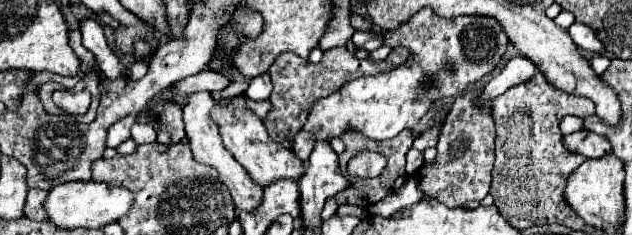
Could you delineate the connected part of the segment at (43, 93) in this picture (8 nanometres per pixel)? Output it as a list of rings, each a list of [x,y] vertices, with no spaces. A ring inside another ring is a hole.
[[[46,82],[46,84],[42,84],[42,86],[38,88],[38,96],[40,100],[42,100],[44,108],[46,108],[50,114],[56,114],[56,110],[58,110],[58,108],[54,106],[54,102],[52,102],[52,92],[60,88],[62,87],[54,82]]]

